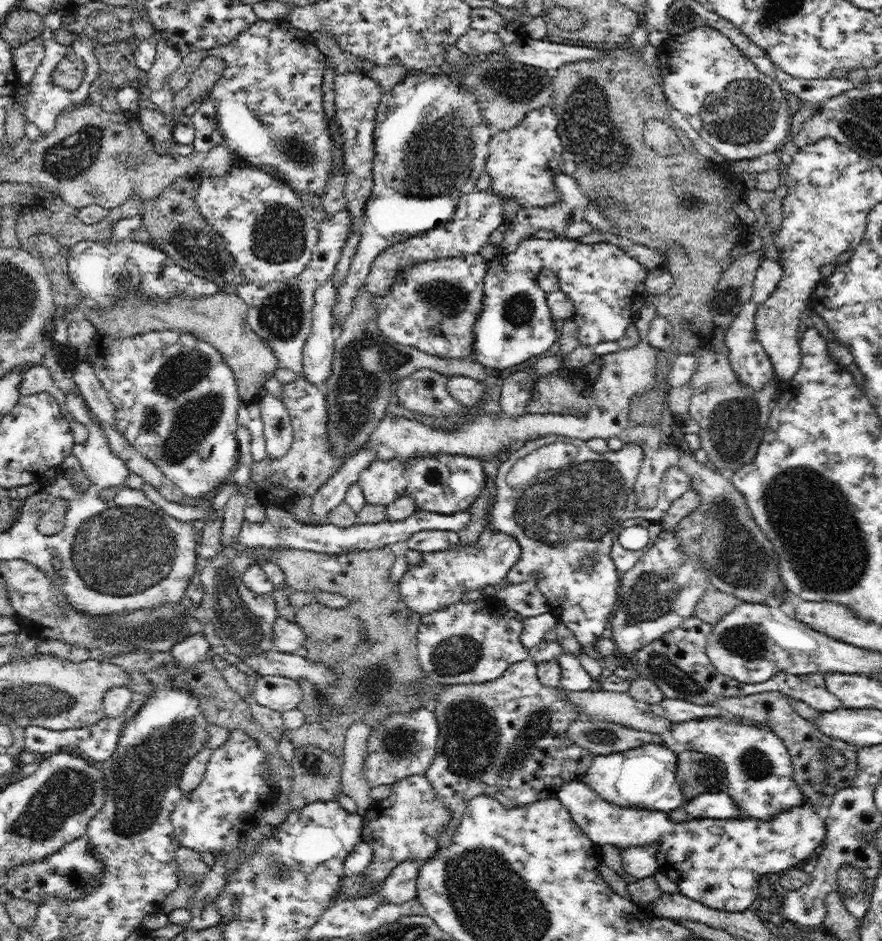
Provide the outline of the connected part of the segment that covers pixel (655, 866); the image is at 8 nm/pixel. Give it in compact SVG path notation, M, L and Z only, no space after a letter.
M656 843L620 849L622 868L636 881L653 876L660 869L655 851Z

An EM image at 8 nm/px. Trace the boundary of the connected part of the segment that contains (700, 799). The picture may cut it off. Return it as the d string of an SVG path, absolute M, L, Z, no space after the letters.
M727 792L702 793L694 800L685 801L684 809L692 818L736 819L745 817L742 809Z

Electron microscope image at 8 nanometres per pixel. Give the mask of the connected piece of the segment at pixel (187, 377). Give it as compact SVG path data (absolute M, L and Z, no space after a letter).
M164 330L134 335L126 339L111 339L106 335L100 335L100 333L98 333L94 341L90 344L90 348L88 348L86 362L92 366L98 379L102 382L102 386L108 398L112 401L113 408L115 408L116 430L118 430L124 436L124 439L126 439L130 445L134 446L142 456L151 460L159 470L163 472L166 478L169 478L176 486L179 486L184 495L198 498L198 496L202 497L210 491L217 491L222 488L222 486L228 484L227 476L236 466L237 456L239 455L237 445L241 430L239 429L237 416L241 400L237 391L234 373L232 373L232 369L230 369L226 361L224 361L222 353L218 353L218 350L212 345L200 341L196 335L192 335L190 332L180 334L180 332L174 330Z

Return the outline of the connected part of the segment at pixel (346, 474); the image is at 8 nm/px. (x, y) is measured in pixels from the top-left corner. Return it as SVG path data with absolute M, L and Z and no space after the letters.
M372 447L359 449L348 457L343 465L316 491L310 506L308 523L312 525L326 524L329 522L329 512L345 500L350 484L358 483L360 472L366 470L378 455Z

